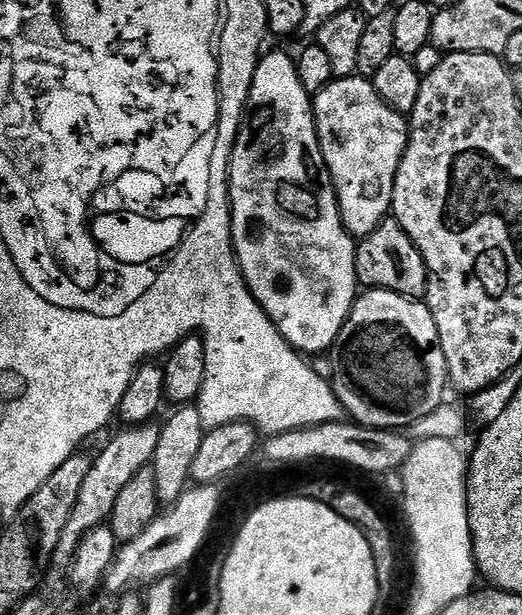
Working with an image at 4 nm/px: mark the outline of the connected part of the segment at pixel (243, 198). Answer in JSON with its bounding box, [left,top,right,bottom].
[228,52,358,355]

